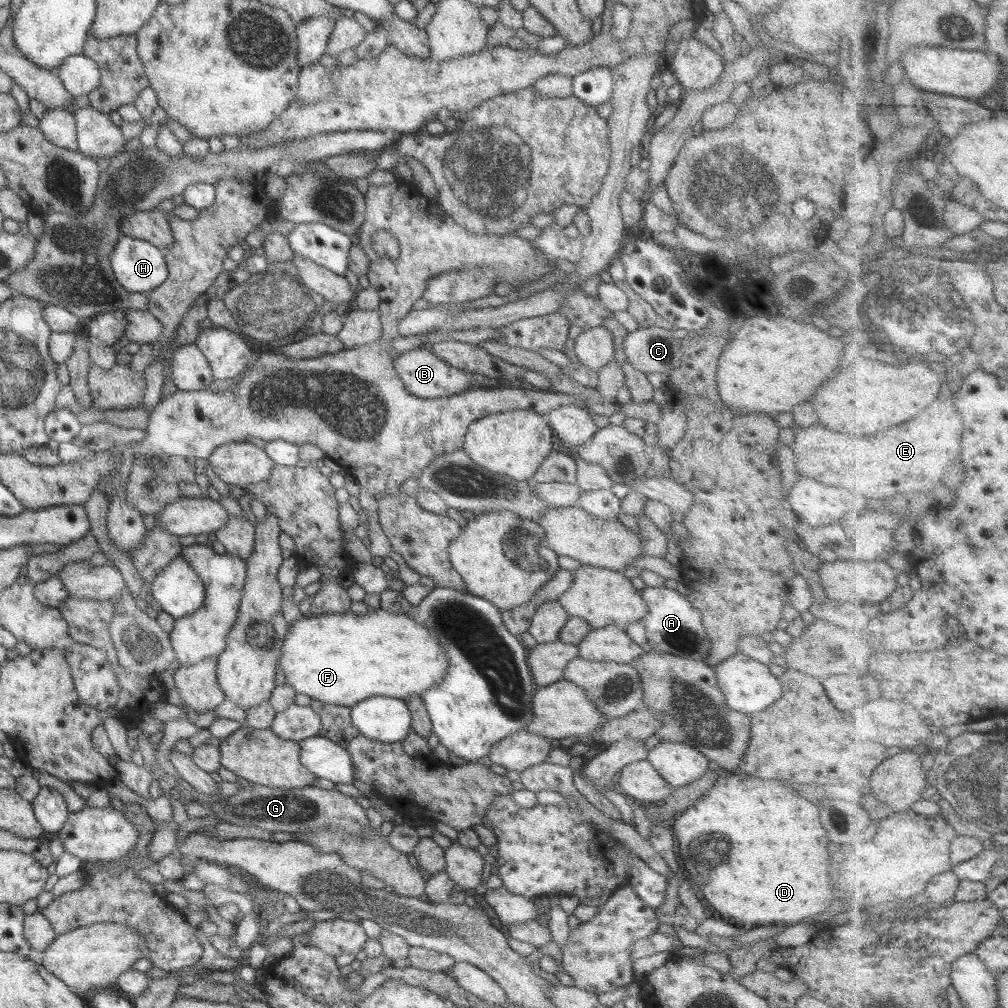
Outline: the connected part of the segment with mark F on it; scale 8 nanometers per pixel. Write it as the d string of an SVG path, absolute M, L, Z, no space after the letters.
M382 608L376 610L372 609L369 613L364 615L357 615L350 610L342 614L323 614L311 617L303 616L299 620L293 621L291 626L288 627L284 646L281 648L277 671L284 672L286 682L298 692L298 694L306 694L306 696L310 696L313 700L323 702L324 704L338 705L343 708L354 706L357 702L362 702L365 698L375 696L399 698L402 700L403 698L412 695L421 696L425 690L432 688L442 680L448 664L448 662L446 662L446 657L444 656L444 651L438 646L439 640L436 642L432 636L435 636L435 634L431 634L425 626L420 626L410 613L394 614Z

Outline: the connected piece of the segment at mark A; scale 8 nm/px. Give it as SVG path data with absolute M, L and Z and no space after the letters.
M670 584L661 588L646 587L641 593L649 611L642 620L625 628L628 636L641 646L644 652L667 652L682 658L704 661L709 656L711 646L701 612Z

